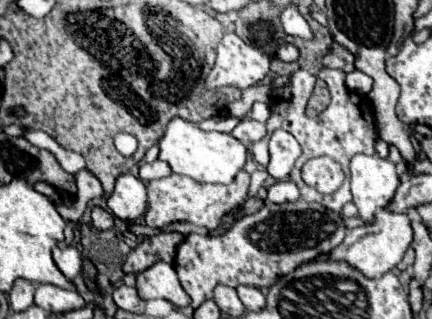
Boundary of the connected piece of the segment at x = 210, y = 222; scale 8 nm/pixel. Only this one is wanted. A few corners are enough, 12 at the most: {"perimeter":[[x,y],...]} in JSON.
{"perimeter":[[170,174],[148,182],[146,226],[214,230],[246,200],[250,174],[226,186]]}

